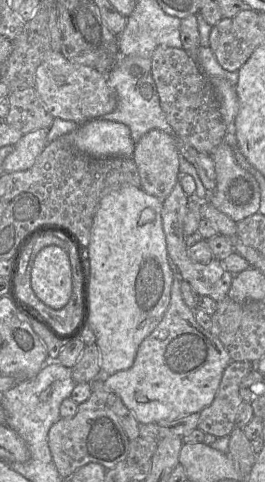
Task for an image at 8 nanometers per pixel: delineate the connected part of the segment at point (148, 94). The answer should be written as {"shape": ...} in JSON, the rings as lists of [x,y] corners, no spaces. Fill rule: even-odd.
{"shape":[[[119,56],[114,68],[106,75],[107,85],[116,94],[117,106],[111,113],[96,118],[127,125],[130,128],[131,138],[135,143],[140,140],[142,135],[152,129],[158,129],[174,135],[173,128],[167,122],[166,115],[160,106],[159,96],[151,73],[151,62],[151,59],[139,56]],[[132,66],[141,68],[140,76],[135,76],[130,72]]]}

